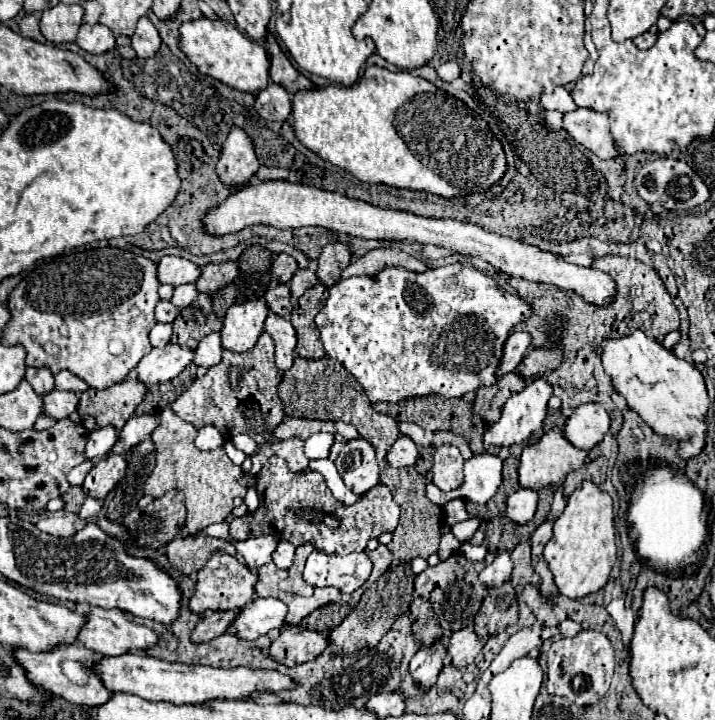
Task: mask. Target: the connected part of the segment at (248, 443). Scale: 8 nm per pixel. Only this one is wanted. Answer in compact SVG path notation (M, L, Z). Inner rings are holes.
M235 435L235 437L231 439L231 443L233 443L239 451L243 451L245 455L253 455L255 449L257 449L257 443L255 443L249 435Z

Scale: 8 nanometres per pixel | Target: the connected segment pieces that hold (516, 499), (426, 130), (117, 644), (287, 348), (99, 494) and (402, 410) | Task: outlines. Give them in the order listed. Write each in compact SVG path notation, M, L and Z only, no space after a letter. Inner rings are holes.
M517 489L507 499L505 515L513 523L527 523L527 521L531 521L535 511L537 511L537 491L533 491L533 489Z
M371 65L365 69L359 85L329 85L323 89L301 91L293 97L293 129L297 139L307 149L317 153L321 159L353 173L359 181L369 185L385 183L397 189L425 191L431 195L453 199L487 191L491 185L499 183L499 179L507 171L507 157L501 141L495 139L489 125L483 123L481 115L477 115L473 109L467 109L463 101L457 101L453 95L447 95L427 79L415 77L409 71L393 73L389 69Z
M91 607L85 617L87 617L87 625L83 625L83 629L79 631L79 643L101 655L123 655L127 651L143 651L157 643L157 633L125 619L125 615L119 609Z
M269 313L265 319L265 331L275 341L275 365L277 365L277 369L287 371L293 365L293 349L297 345L293 325L287 319L283 319L275 313Z
M109 455L101 463L97 463L85 477L81 489L85 497L105 499L105 495L119 483L119 479L125 475L127 463L121 455Z
M427 395L427 397L417 397L417 399L405 399L399 403L377 403L373 405L375 411L391 415L395 421L409 421L415 423L427 431L453 431L457 435L464 437L473 453L483 453L483 435L486 430L486 424L481 421L481 417L473 411L471 403L463 403L461 399L447 399L439 395Z

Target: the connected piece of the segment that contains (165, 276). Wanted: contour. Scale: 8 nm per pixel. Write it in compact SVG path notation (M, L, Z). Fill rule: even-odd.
M165 255L157 263L157 281L167 283L167 285L185 285L185 283L195 283L197 277L201 275L199 267L191 263L189 259L177 257L177 255Z

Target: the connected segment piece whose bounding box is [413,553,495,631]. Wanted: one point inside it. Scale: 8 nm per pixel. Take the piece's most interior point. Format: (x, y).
(452, 588)

